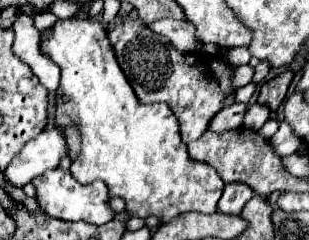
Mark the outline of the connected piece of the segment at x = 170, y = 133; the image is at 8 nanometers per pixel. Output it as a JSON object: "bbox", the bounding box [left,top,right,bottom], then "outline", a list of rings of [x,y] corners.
{"bbox":[41,19,225,221],"outline":[[[59,19],[49,35],[41,35],[41,51],[57,63],[61,71],[61,81],[55,91],[57,97],[57,115],[55,125],[65,131],[75,125],[81,135],[81,151],[71,163],[71,175],[79,183],[93,183],[101,179],[109,185],[111,197],[123,197],[127,201],[127,211],[133,217],[157,215],[165,221],[171,221],[179,213],[199,211],[215,213],[217,201],[221,199],[225,183],[211,165],[197,163],[189,157],[187,145],[181,141],[177,119],[165,103],[143,105],[135,97],[129,81],[125,79],[113,47],[107,39],[107,27],[95,19]]]}

